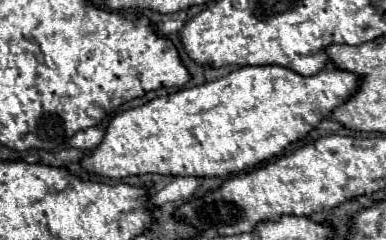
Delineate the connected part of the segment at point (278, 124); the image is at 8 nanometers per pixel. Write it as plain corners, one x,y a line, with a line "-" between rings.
280,65
238,67
216,81
156,97
142,107
116,115
110,121
102,143
92,151
92,155
82,159
82,165
88,171
110,179
142,173
226,177
278,157
290,143
304,139
322,119
328,119
336,107
346,103
356,93
358,85
360,77
342,69
324,69
312,77
304,77

